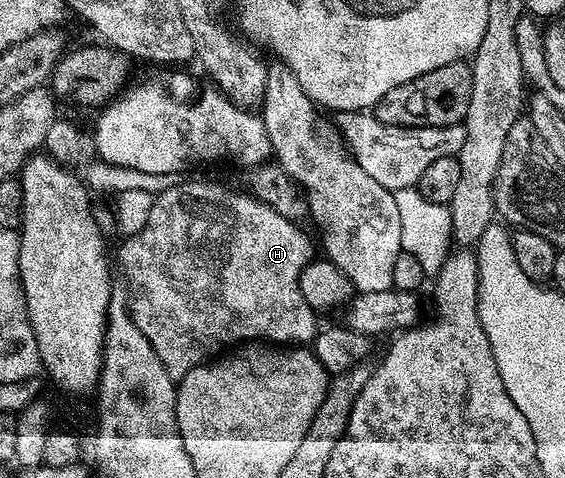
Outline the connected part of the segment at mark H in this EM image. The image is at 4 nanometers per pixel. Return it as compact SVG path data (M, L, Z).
M186 181L183 185L170 185L162 194L159 192L155 196L152 212L148 214L148 223L144 223L144 227L138 233L129 234L123 240L126 242L119 247L118 265L122 268L123 279L126 280L124 288L128 294L132 319L136 327L144 331L144 339L148 339L152 351L156 351L160 363L164 363L170 377L180 379L188 375L192 367L201 365L203 361L213 359L239 343L250 343L255 339L261 339L266 343L277 343L282 347L302 347L313 342L320 330L319 314L307 303L304 295L300 295L298 280L304 267L315 260L316 253L313 243L293 225L294 223L291 218L278 213L271 205L265 205L249 192L233 193L222 185L209 185L206 181Z

